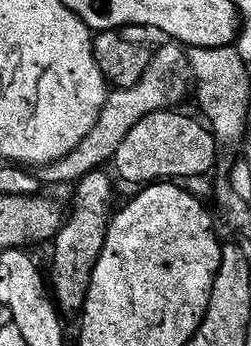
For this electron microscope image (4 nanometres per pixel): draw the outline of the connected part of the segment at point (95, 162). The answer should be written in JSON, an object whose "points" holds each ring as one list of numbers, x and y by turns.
{"points":[[174,43,162,46,149,58,148,67,133,86,113,90,104,107,100,110,95,125,81,137,79,144,64,157,57,161,41,165,36,170,36,179,44,185,52,187,64,183,76,184,86,174,99,170,115,156,116,148,122,139,140,120,152,113,165,112,167,109,177,108,190,91,190,66,187,50]]}

